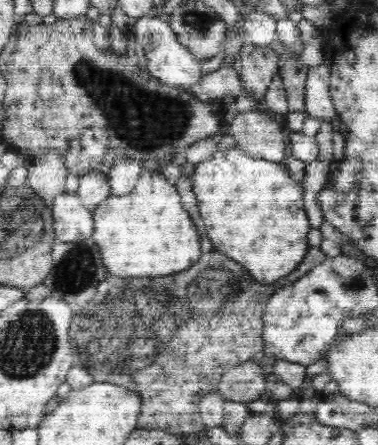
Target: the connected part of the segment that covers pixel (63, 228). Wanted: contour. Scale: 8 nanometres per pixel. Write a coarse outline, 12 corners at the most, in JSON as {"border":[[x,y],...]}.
{"border":[[77,193],[49,209],[60,242],[91,238],[92,211]]}

